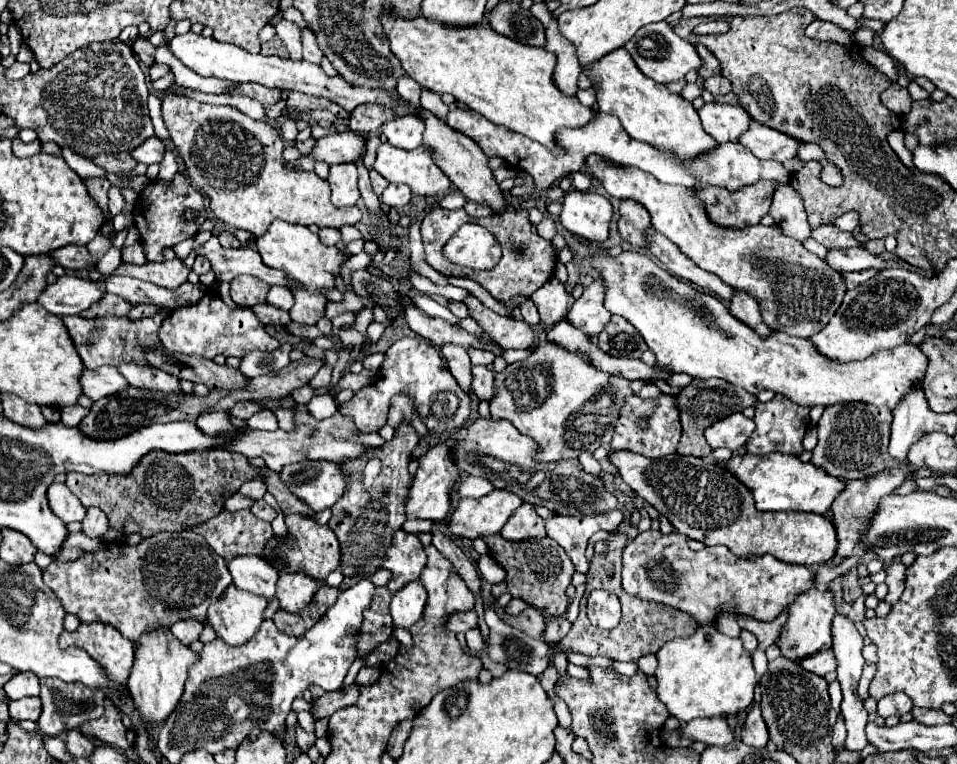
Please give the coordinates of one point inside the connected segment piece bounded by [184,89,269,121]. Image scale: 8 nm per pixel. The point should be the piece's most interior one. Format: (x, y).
(250, 107)

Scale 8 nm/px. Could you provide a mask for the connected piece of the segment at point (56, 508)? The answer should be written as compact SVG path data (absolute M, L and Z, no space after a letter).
M51 483L49 489L47 489L47 499L49 499L51 511L63 523L81 521L85 517L83 503L69 491L69 487L65 483Z

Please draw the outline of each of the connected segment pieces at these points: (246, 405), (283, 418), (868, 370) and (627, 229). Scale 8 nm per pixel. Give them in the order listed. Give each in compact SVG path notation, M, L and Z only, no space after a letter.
M239 401L239 403L235 403L235 407L229 411L233 417L237 417L237 419L249 419L251 415L255 415L257 411L259 411L261 407L257 405L257 403L253 403L253 401Z
M275 411L275 415L277 415L277 419L279 419L279 427L283 429L283 431L295 431L295 423L293 423L293 415L289 413L289 411Z
M623 251L617 257L597 255L591 259L591 265L599 269L607 283L605 307L613 315L629 319L655 353L657 365L673 373L689 373L699 379L721 377L753 395L769 389L805 407L861 401L893 411L903 397L917 389L917 383L923 389L929 359L913 343L875 353L863 361L831 363L815 351L809 339L783 333L761 339L753 329L733 317L717 297L699 293L639 251Z
M623 203L619 207L621 219L619 219L619 235L623 241L627 241L633 247L647 247L647 235L645 231L651 227L651 219L647 215L647 209L639 203Z

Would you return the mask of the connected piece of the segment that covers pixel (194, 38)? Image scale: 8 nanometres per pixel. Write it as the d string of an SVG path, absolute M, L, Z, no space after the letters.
M189 31L185 35L175 35L169 43L169 49L183 65L187 65L191 71L195 71L201 77L217 77L217 79L235 81L235 83L253 81L253 83L261 83L265 87L277 87L281 91L287 89L287 91L301 91L301 93L313 95L313 97L327 97L347 111L353 111L357 105L363 105L363 103L381 103L385 107L393 107L393 111L397 111L397 115L407 113L407 105L401 99L393 101L385 91L379 91L379 89L351 87L341 75L327 77L319 65L311 65L307 61L267 57L261 53L253 55L253 53L249 53L237 45L223 43L223 41L217 41L213 37L195 35L193 31Z

